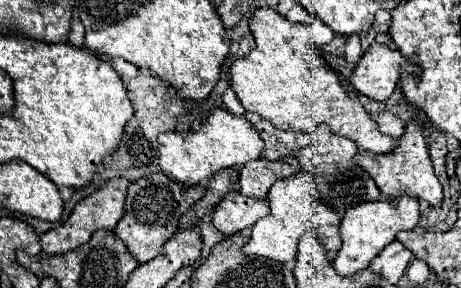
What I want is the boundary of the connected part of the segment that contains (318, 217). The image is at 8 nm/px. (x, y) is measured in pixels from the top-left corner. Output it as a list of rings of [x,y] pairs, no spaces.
[[[297,172],[291,178],[277,180],[269,190],[267,200],[269,200],[271,212],[269,212],[269,216],[265,216],[257,224],[253,224],[251,238],[241,248],[243,254],[247,254],[247,256],[267,256],[267,258],[273,258],[273,260],[279,260],[279,262],[295,260],[297,242],[309,230],[317,232],[317,236],[321,238],[321,242],[325,244],[329,254],[335,254],[339,250],[339,246],[341,246],[341,242],[339,242],[341,216],[337,212],[333,212],[327,204],[321,202],[311,174]]]

